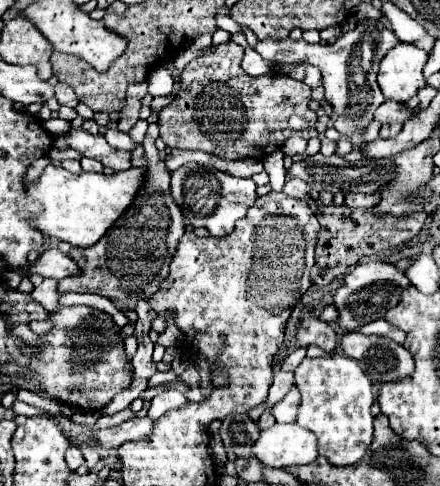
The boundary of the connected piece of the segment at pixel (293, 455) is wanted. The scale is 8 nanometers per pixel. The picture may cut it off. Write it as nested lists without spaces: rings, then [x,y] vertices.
[[[273,424],[271,428],[261,430],[253,454],[265,466],[275,468],[309,464],[319,456],[317,438],[299,424]]]

